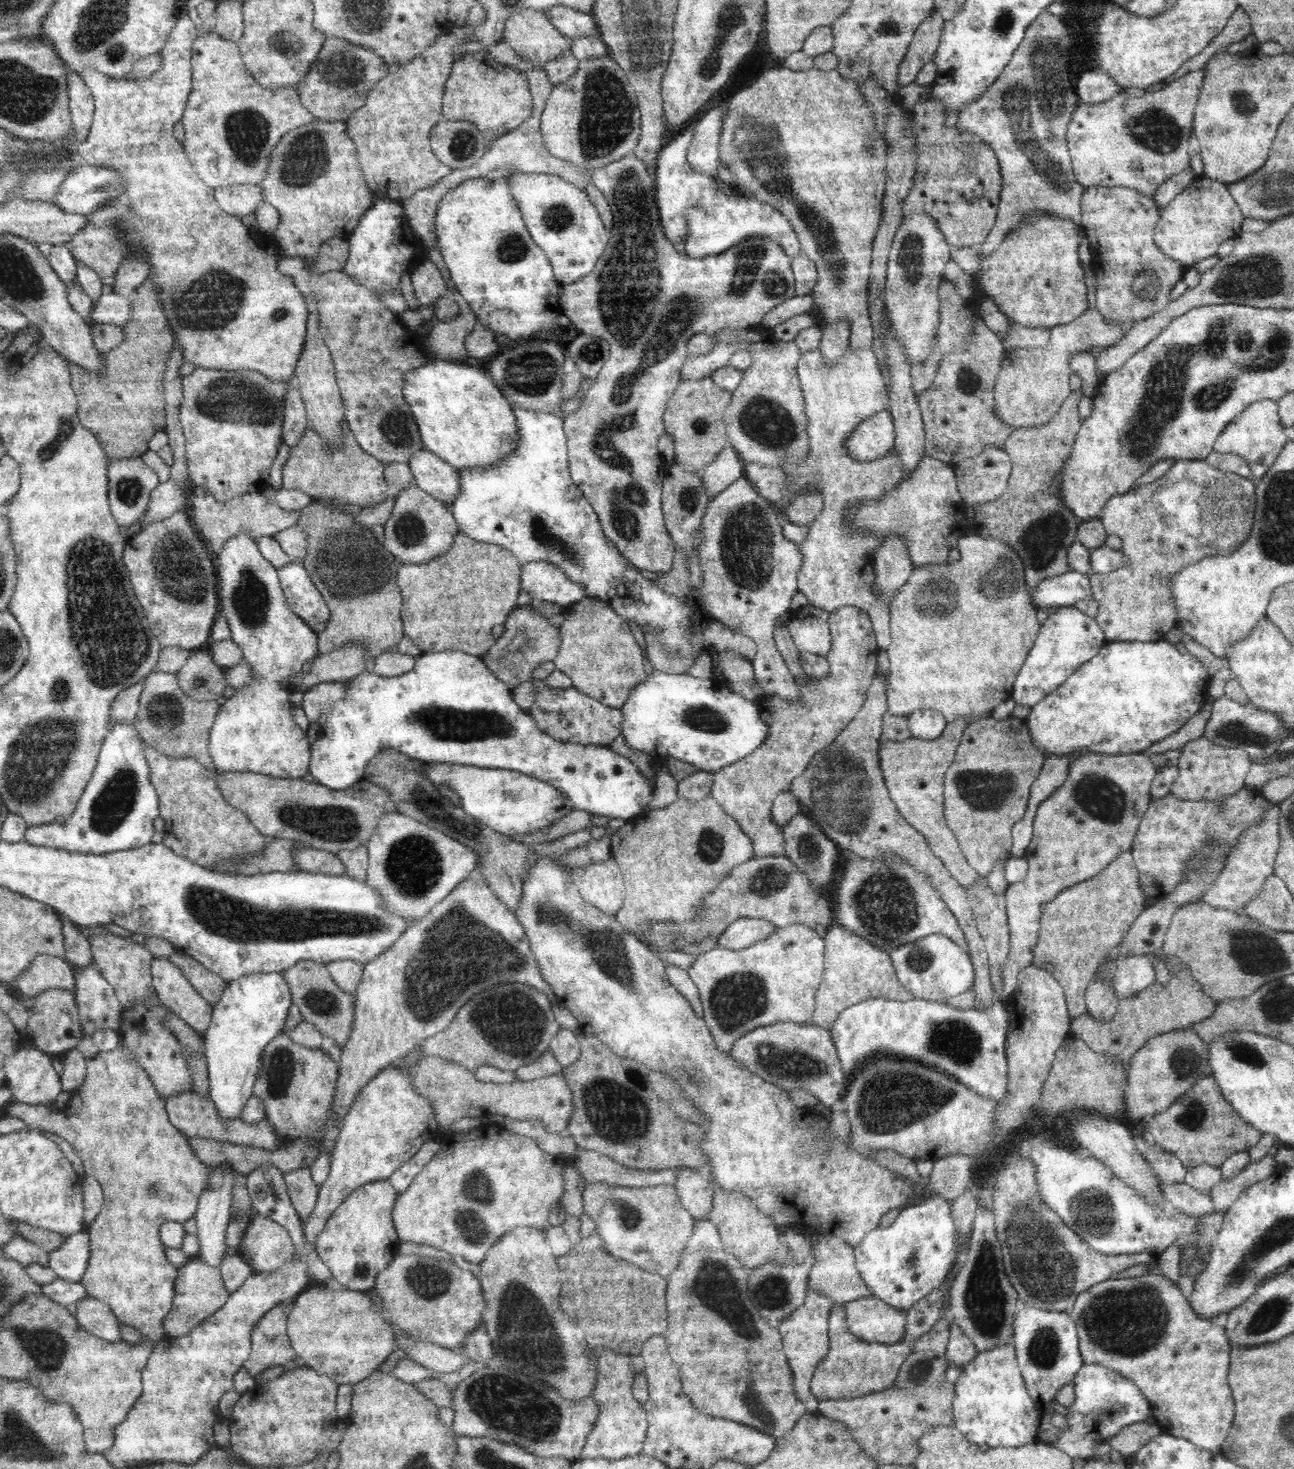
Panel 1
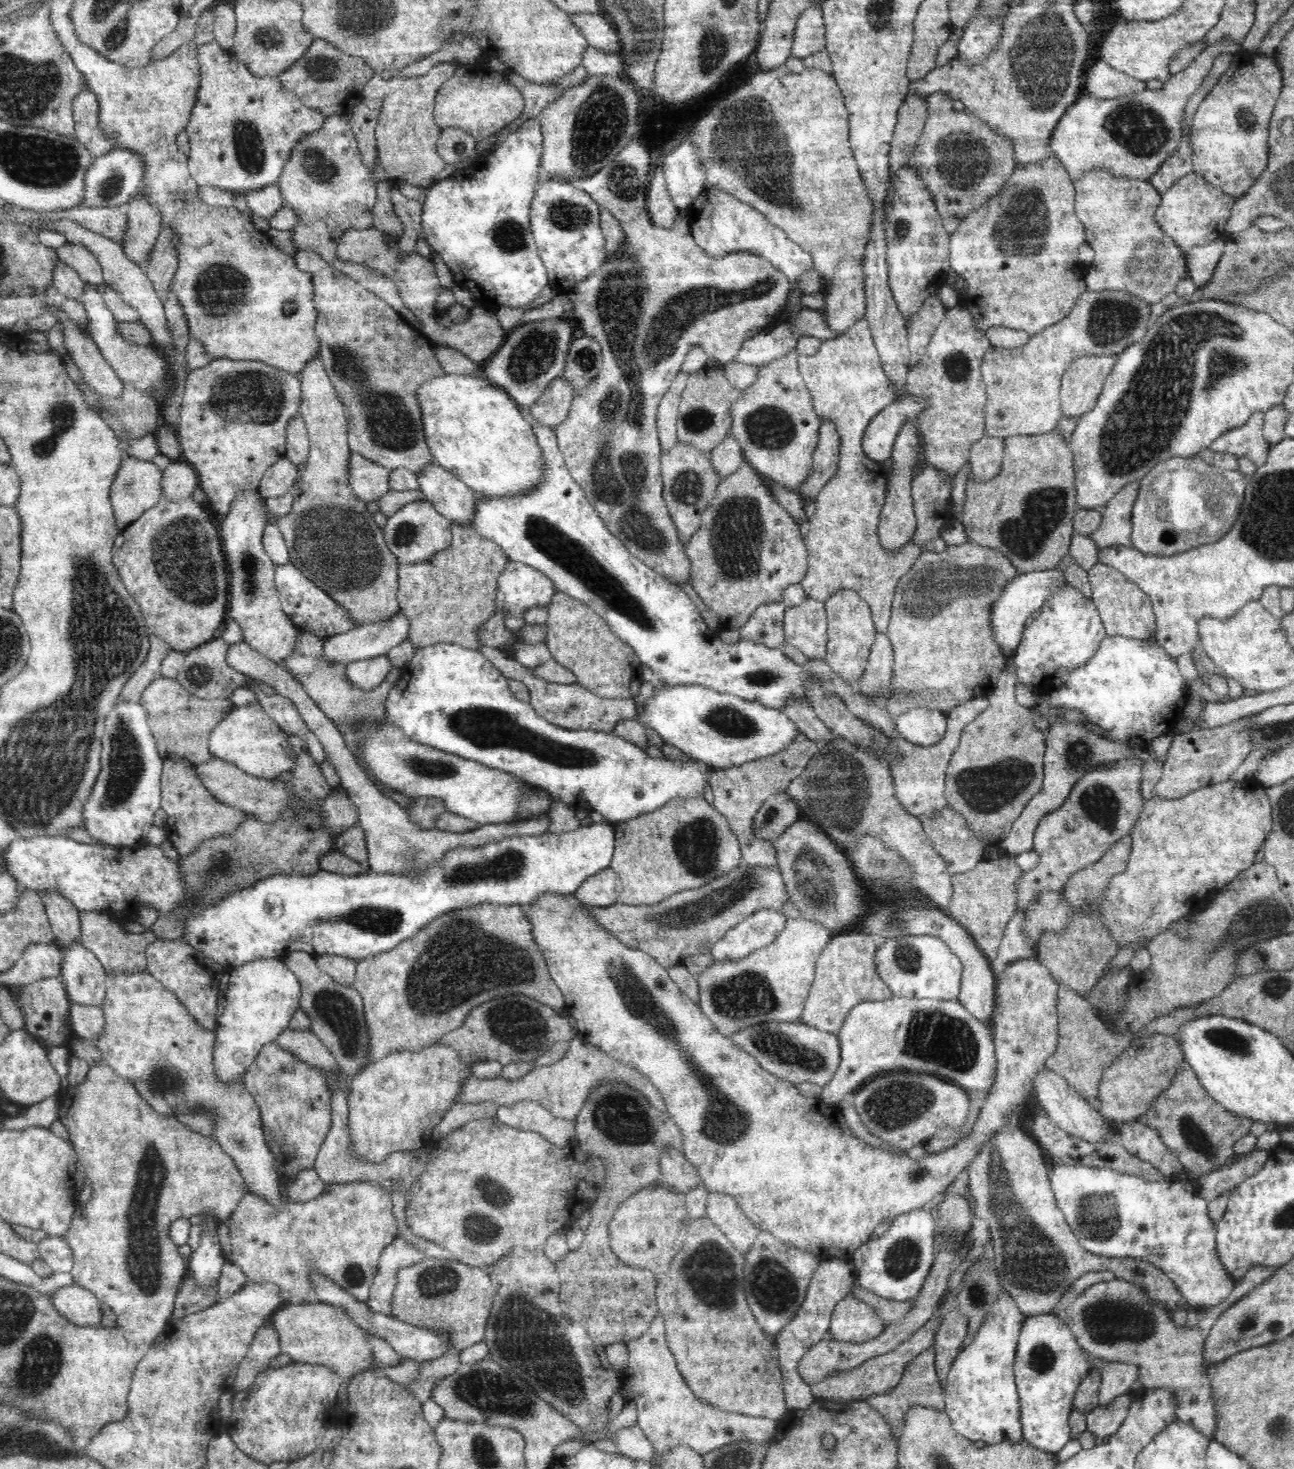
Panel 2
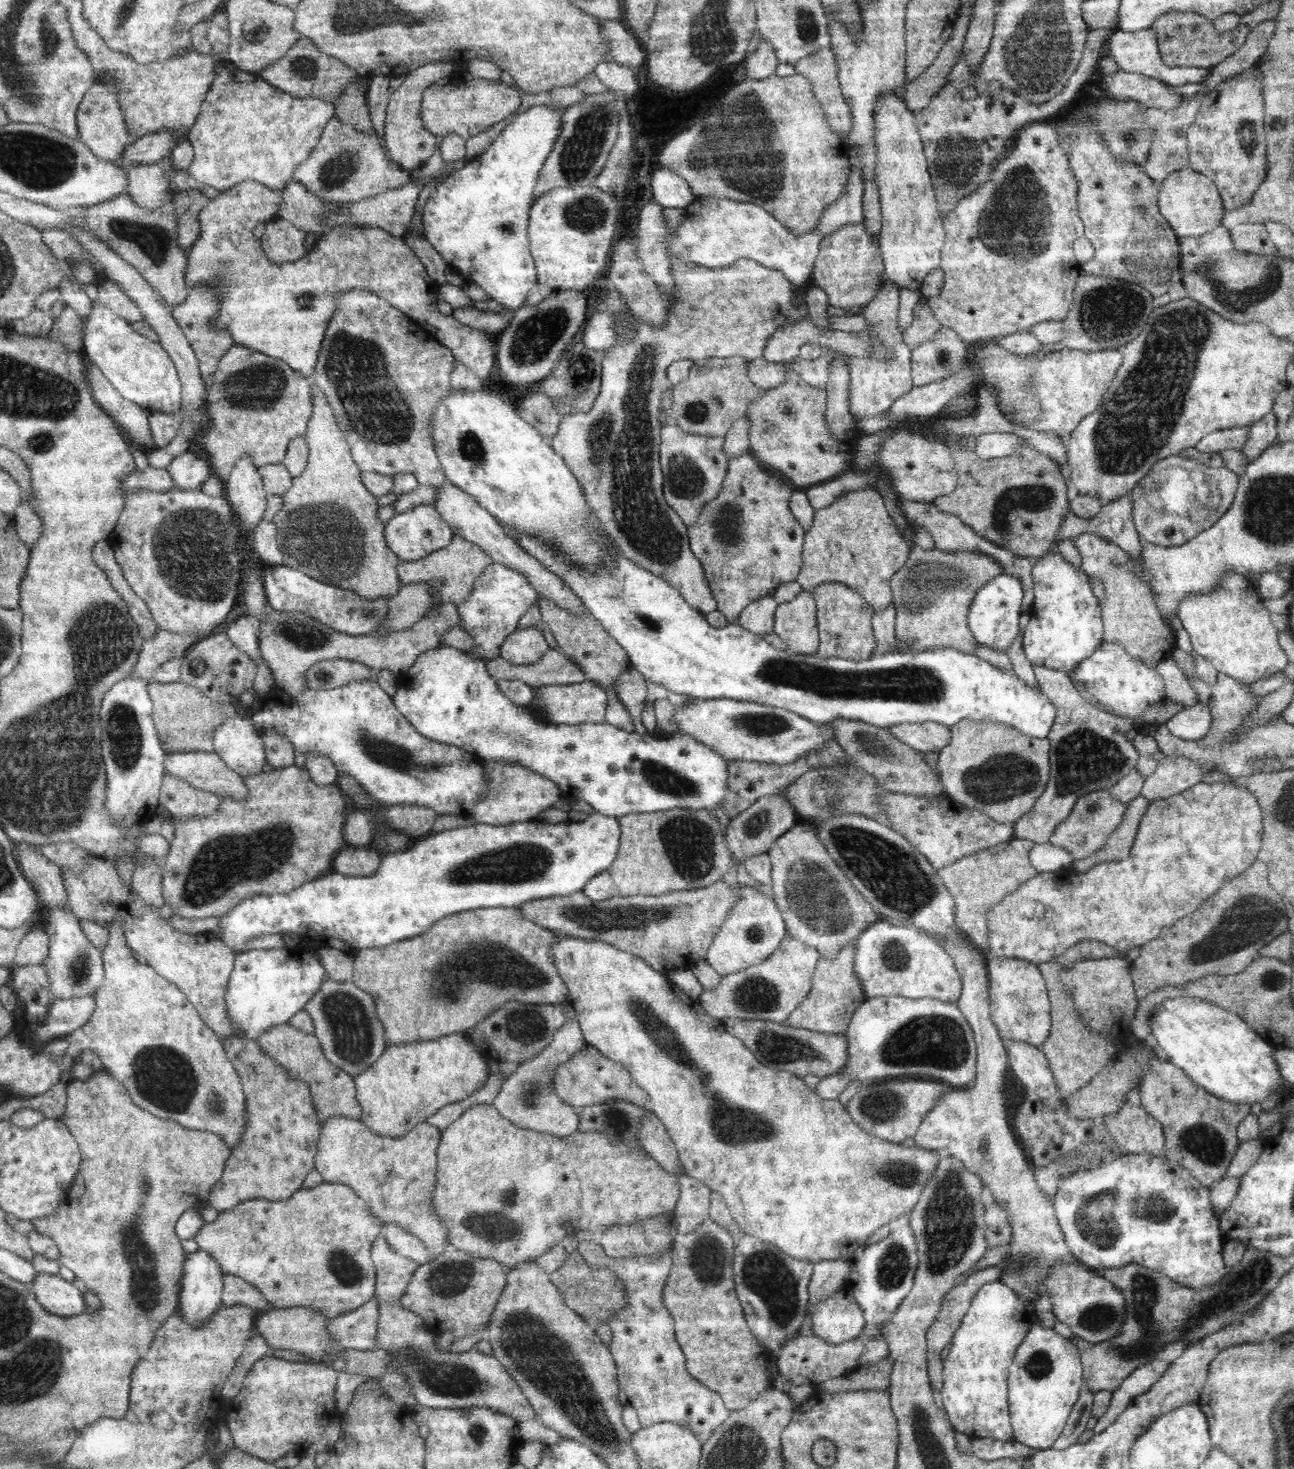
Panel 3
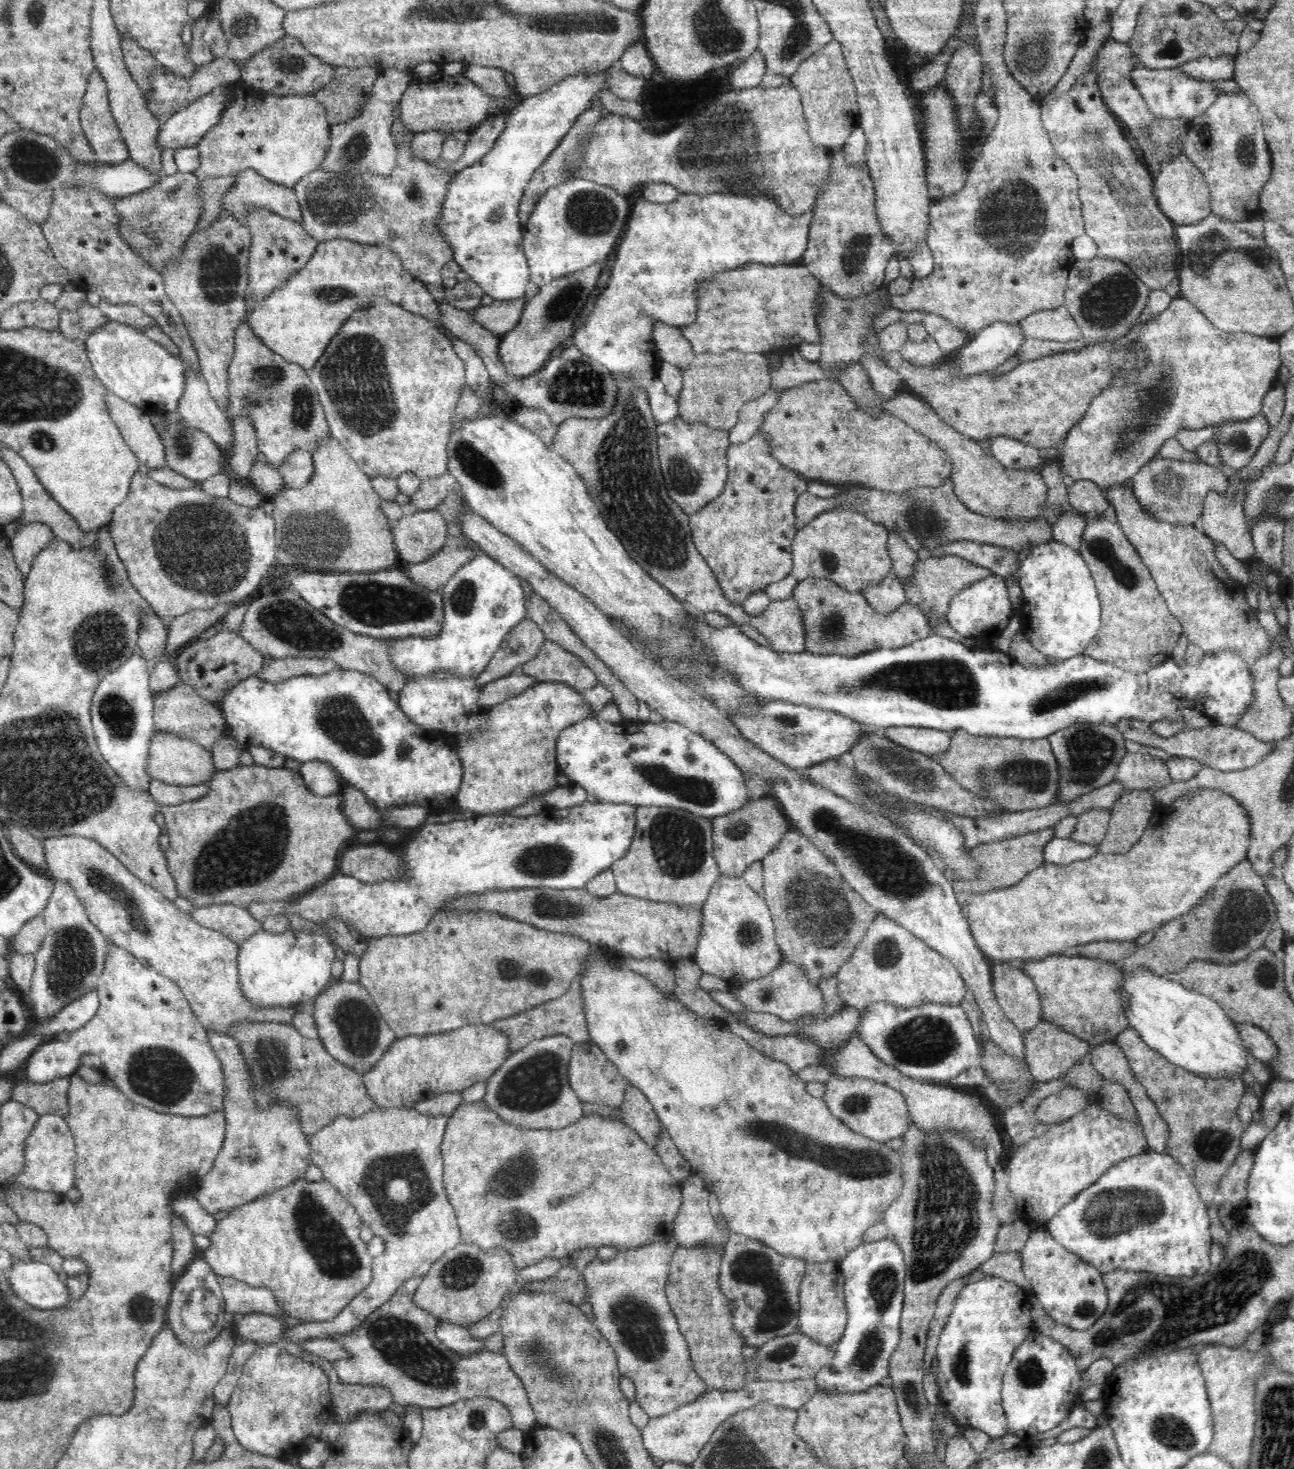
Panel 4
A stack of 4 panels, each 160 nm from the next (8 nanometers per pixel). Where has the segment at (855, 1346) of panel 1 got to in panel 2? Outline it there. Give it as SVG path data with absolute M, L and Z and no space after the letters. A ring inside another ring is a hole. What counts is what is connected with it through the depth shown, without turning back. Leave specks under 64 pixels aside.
M926 1324L918 1328L916 1336L900 1343L894 1350L886 1354L880 1354L865 1360L861 1366L850 1372L832 1373L819 1383L810 1385L812 1394L817 1400L831 1400L832 1402L852 1402L872 1395L886 1394L889 1390L898 1386L902 1375L906 1372L908 1365L924 1350L932 1347L936 1338L936 1326Z

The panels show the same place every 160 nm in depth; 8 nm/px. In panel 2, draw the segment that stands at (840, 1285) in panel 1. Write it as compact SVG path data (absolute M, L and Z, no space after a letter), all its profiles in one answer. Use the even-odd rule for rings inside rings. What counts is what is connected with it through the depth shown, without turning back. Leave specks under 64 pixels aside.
M857 1278L853 1282L851 1294L876 1309L876 1312L878 1312L878 1315L882 1317L882 1321L884 1321L886 1326L888 1326L891 1322L901 1319L913 1305L913 1300L901 1303L889 1302L887 1299L880 1297L880 1295L862 1287L862 1285L858 1283Z

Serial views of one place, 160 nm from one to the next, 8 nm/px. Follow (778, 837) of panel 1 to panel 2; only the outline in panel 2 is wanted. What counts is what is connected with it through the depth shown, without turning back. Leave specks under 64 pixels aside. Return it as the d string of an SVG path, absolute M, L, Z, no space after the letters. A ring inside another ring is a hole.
M838 590L825 602L827 613L827 664L844 683L859 683L865 674L877 632L867 602L853 590ZM802 731L793 739L792 744L788 748L780 750L778 754L757 758L726 769L715 769L712 770L709 776L709 784L714 795L713 806L728 819L730 828L738 837L743 864L766 867L778 864L778 853L776 853L774 843L768 839L762 839L754 833L754 829L752 829L754 816L762 808L762 804L766 802L768 796L786 793L789 784L804 772L812 756L816 752L823 750L819 744L812 742Z

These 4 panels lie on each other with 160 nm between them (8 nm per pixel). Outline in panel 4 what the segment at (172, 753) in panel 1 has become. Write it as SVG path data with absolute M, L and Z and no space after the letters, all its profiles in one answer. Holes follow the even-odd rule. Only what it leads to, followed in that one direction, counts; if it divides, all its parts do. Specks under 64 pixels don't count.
M181 681L174 688L156 693L153 697L153 719L157 732L175 734L200 744L205 750L212 751L218 736L227 730L226 717L220 706L204 700L192 686L183 684Z

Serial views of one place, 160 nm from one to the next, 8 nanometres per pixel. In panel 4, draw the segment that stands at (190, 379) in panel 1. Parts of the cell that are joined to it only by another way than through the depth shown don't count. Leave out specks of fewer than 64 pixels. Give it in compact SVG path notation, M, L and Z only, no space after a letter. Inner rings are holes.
M245 318L240 322L235 332L235 353L228 367L228 408L229 418L232 420L238 416L247 416L255 426L257 445L270 465L275 468L284 462L284 459L295 450L312 451L317 447L317 442L323 439L329 432L329 425L325 417L325 411L321 406L319 394L307 375L305 368L294 365L284 360L280 354L270 350L250 328Z

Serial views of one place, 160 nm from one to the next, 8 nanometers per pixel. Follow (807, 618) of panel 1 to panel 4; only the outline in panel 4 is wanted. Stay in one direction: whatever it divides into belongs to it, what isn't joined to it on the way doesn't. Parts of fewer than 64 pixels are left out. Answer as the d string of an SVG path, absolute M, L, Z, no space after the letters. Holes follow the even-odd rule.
M614 374L617 382L617 401L618 404L614 406L614 410L608 413L604 418L567 418L564 422L561 422L557 426L557 433L552 442L552 448L566 461L568 461L580 475L580 478L584 481L584 484L587 486L589 495L592 497L592 500L595 502L595 505L598 507L598 510L602 513L606 524L610 527L612 532L616 533L616 536L621 540L621 543L625 546L625 549L628 551L628 554L654 579L657 580L666 590L669 590L678 600L681 600L685 604L689 605L693 610L696 610L697 613L703 615L708 612L718 612L730 620L730 623L734 625L750 625L771 643L770 648L775 652L782 653L802 653L806 651L806 630L804 629L803 615L796 603L796 599L792 597L788 600L780 601L771 601L768 605L768 609L758 617L750 617L746 615L744 608L741 606L734 606L723 593L717 578L714 576L713 570L709 567L709 564L706 562L706 559L701 555L701 552L698 552L698 549L694 546L692 538L692 529L689 525L689 516L682 512L682 509L672 500L672 497L669 495L667 488L665 487L664 477L661 471L661 464L659 463L659 454L658 454L658 445L657 445L657 425L652 417L652 410L650 409L650 404L648 401L648 393L644 391L644 387L632 388L630 381L626 377L618 378Z

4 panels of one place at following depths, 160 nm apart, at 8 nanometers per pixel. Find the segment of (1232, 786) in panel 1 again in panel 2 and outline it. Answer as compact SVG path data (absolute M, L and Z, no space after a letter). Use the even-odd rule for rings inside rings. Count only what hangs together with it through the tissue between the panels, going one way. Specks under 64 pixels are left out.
M1249 717L1242 718L1220 727L1198 728L1174 735L1168 759L1162 766L1162 778L1154 786L1155 796L1177 799L1190 792L1214 786L1230 780L1230 776L1242 766L1242 762L1254 750L1250 740Z

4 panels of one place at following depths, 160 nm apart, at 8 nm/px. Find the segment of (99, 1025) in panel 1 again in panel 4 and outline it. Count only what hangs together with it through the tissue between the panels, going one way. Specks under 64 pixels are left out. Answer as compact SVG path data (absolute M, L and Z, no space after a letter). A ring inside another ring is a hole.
M55 880L54 890L42 915L47 933L36 952L36 966L30 988L30 1007L38 1023L46 1022L54 1013L73 1000L96 990L105 967L105 954L114 945L94 926L85 913L84 905L67 882Z

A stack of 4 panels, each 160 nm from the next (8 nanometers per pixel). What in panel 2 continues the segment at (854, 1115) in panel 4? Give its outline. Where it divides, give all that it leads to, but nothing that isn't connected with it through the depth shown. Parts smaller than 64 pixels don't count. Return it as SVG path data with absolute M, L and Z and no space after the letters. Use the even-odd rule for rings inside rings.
M894 1070L866 1081L854 1095L854 1105L870 1134L908 1152L913 1146L926 1146L945 1127L962 1129L968 1120L968 1092L930 1073Z

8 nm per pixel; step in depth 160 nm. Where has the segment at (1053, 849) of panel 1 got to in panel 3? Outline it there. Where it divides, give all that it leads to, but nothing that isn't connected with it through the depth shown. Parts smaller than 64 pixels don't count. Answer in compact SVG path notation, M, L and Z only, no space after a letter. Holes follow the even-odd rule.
M1110 789L1092 791L1077 798L1072 812L1051 832L1049 843L1070 853L1072 860L1082 860L1100 850L1124 818L1127 804L1110 793Z

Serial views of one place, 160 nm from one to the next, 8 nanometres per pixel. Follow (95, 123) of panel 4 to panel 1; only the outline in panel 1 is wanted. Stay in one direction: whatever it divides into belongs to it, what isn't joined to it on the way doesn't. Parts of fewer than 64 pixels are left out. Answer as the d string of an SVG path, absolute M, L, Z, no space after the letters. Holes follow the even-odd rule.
M74 71L65 74L69 94L69 109L74 135L78 143L86 142L93 123L95 102L84 79Z

